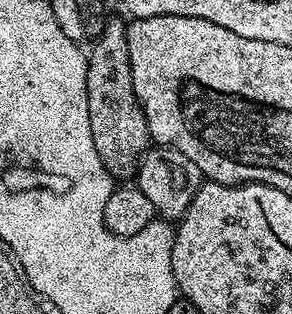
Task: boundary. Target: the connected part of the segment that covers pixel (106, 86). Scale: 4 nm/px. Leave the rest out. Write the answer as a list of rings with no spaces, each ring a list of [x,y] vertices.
[[[111,16],[106,22],[104,31],[99,37],[93,38],[91,49],[88,49],[86,58],[86,90],[88,91],[88,123],[92,123],[92,143],[96,143],[96,151],[100,155],[100,159],[104,163],[104,167],[109,171],[111,178],[119,179],[118,177],[133,178],[138,171],[138,165],[142,162],[143,155],[146,150],[151,148],[152,142],[150,132],[148,131],[148,119],[144,115],[144,111],[140,107],[140,103],[136,99],[136,91],[132,87],[132,63],[128,59],[128,39],[126,38],[127,22],[121,21],[118,17]]]

